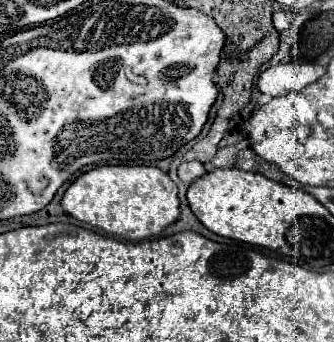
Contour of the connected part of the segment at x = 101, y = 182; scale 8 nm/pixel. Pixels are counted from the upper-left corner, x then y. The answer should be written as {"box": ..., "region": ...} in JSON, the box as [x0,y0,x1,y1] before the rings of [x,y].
{"box":[61,166,179,241],"region":[[[95,166],[65,190],[61,206],[77,220],[129,241],[157,236],[179,218],[177,184],[155,166]]]}

